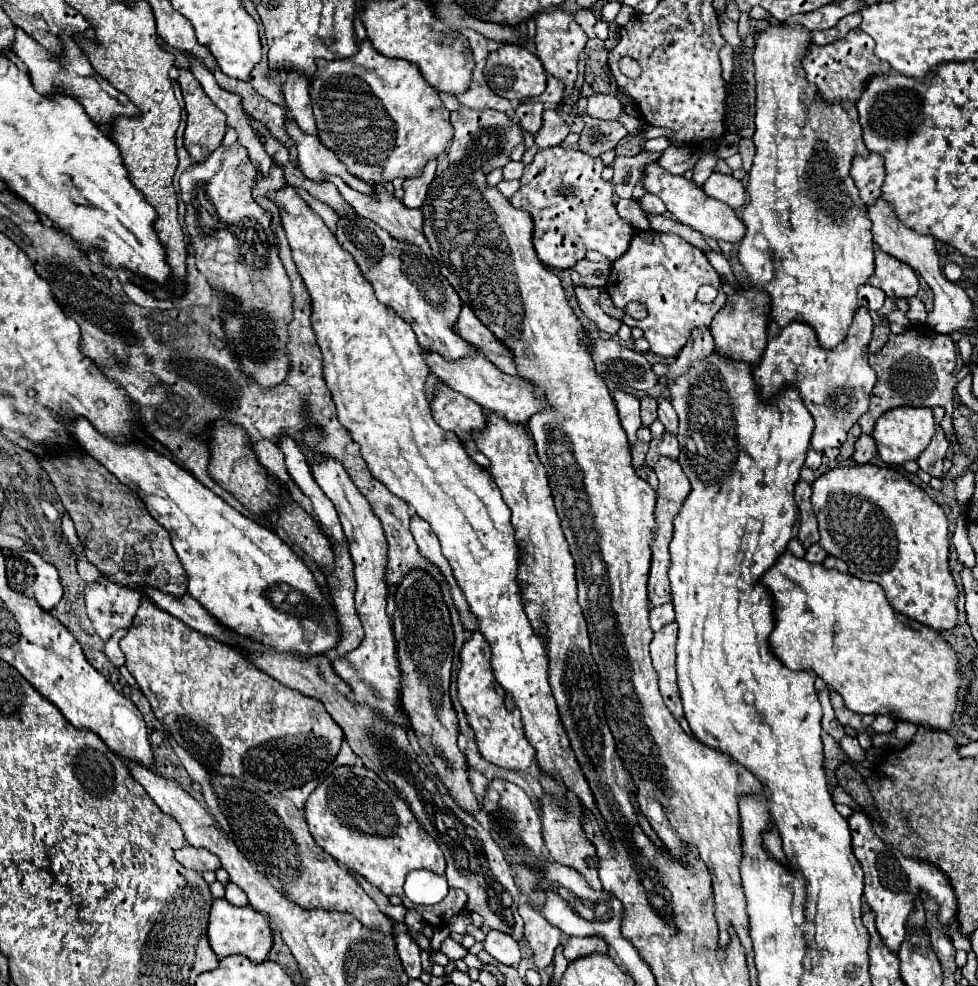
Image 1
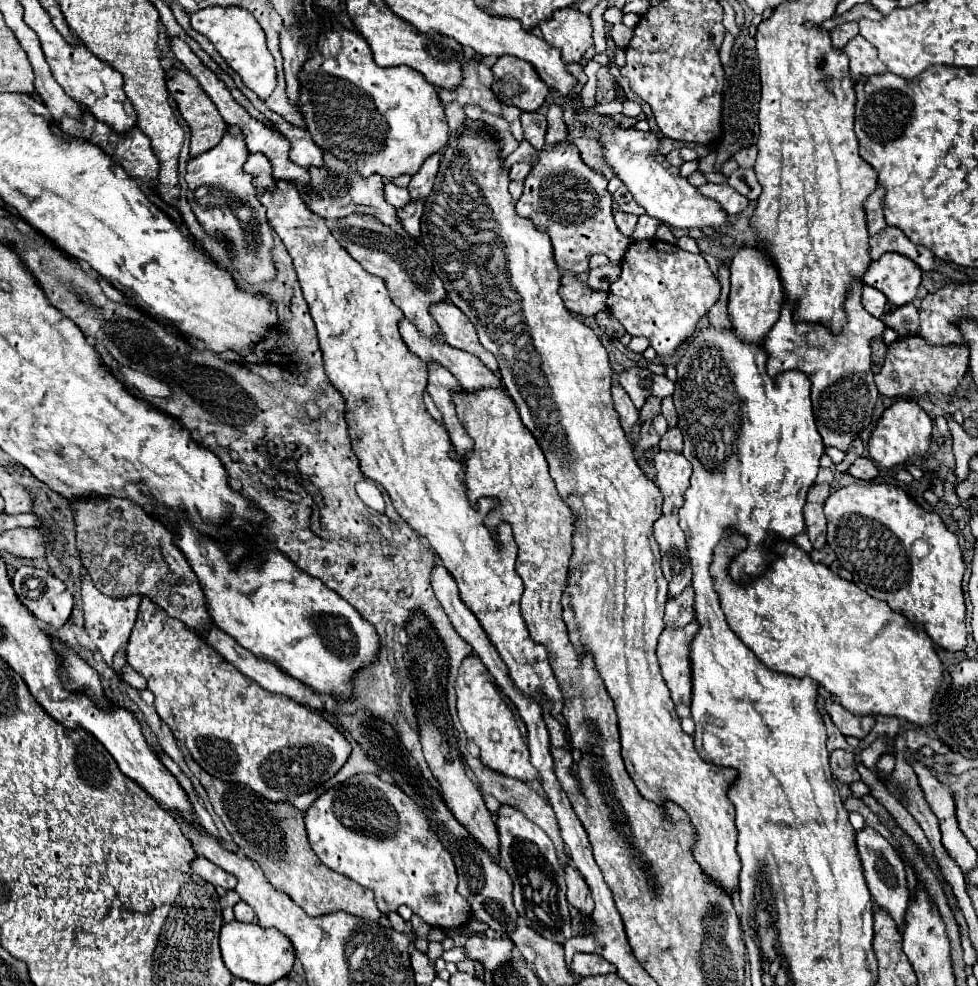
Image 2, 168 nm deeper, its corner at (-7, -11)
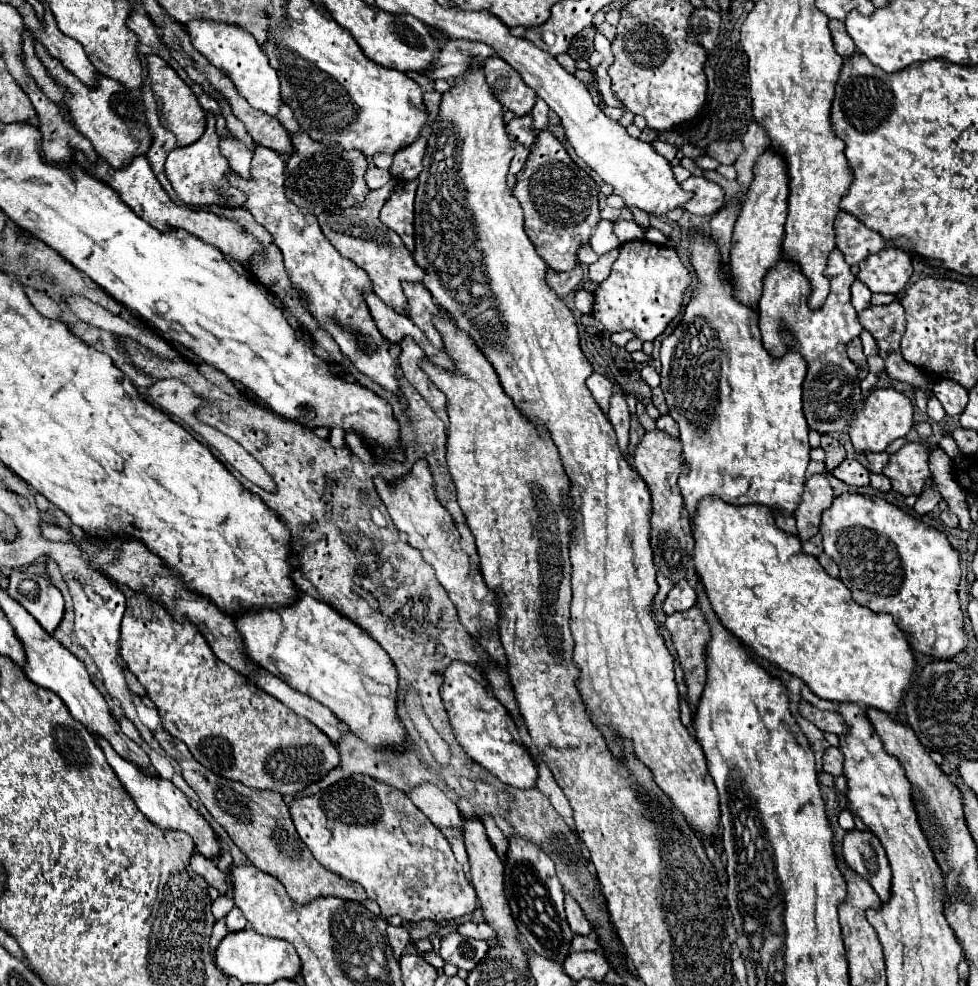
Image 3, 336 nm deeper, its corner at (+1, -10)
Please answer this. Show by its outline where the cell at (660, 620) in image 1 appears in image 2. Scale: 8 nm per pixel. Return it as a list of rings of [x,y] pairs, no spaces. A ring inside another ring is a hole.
[[[687,586],[677,598],[667,600],[667,610],[665,610],[665,624],[667,626],[683,626],[689,620],[695,620],[695,610],[693,610],[693,588]]]

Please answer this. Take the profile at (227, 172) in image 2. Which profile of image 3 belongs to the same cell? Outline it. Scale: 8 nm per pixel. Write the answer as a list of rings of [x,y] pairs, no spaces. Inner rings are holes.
[[[207,113],[207,129],[205,135],[187,147],[177,147],[169,153],[167,161],[165,161],[165,173],[167,179],[171,181],[177,197],[191,207],[209,207],[209,205],[219,205],[219,207],[227,207],[227,209],[235,209],[235,207],[245,207],[245,193],[239,189],[233,189],[229,185],[229,163],[227,159],[223,159],[221,151],[219,151],[219,135],[215,131],[215,117],[211,113]]]

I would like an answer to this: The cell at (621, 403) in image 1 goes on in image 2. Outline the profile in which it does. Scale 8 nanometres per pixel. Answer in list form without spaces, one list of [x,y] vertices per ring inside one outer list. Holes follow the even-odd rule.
[[[613,386],[611,388],[611,396],[613,396],[613,408],[619,414],[621,428],[625,432],[631,432],[631,426],[639,420],[639,412],[635,410],[631,398],[627,396],[627,392],[621,386]]]

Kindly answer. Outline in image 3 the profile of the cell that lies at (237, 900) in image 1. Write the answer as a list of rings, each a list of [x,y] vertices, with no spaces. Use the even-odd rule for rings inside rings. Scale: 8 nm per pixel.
[[[237,907],[231,909],[231,913],[225,917],[225,923],[227,923],[229,931],[241,931],[247,927],[247,919],[243,917],[243,913]]]

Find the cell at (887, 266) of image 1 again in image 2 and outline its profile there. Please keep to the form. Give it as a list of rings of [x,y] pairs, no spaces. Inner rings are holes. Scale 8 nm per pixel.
[[[883,254],[867,268],[863,284],[881,290],[895,306],[903,306],[917,296],[921,274],[921,268],[913,260],[901,254]]]

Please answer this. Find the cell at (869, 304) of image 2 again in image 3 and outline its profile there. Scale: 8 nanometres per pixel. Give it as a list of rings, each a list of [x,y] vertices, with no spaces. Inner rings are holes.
[[[861,281],[853,283],[853,287],[851,287],[851,301],[853,301],[853,307],[857,311],[865,311],[871,305],[871,291],[867,289],[865,283],[861,283]]]

